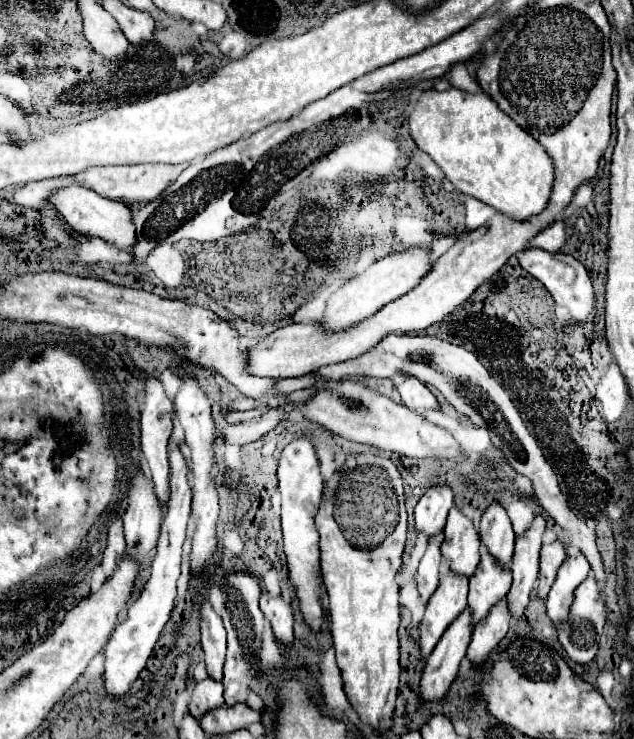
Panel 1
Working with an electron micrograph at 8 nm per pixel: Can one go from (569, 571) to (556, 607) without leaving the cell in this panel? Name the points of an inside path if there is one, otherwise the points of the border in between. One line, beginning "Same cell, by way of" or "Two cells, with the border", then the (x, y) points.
Same cell, by way of (563, 588)

